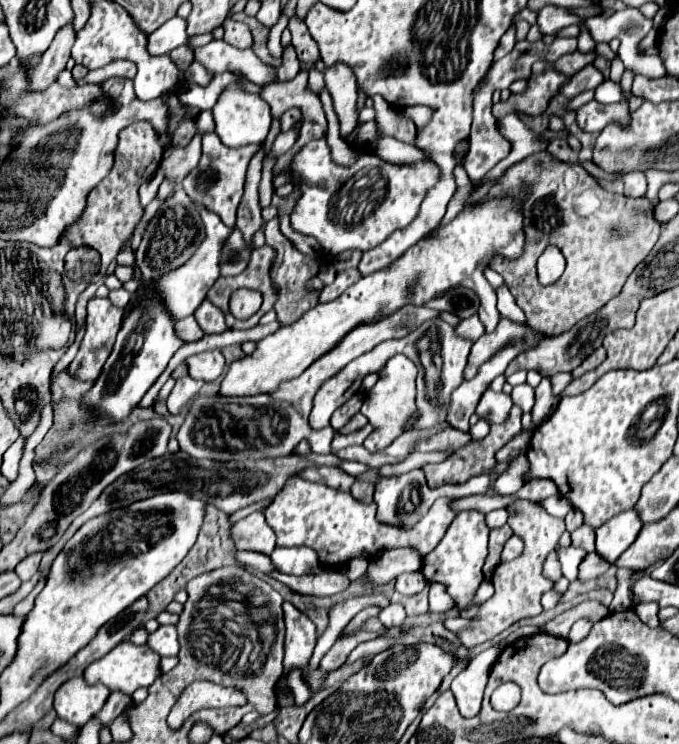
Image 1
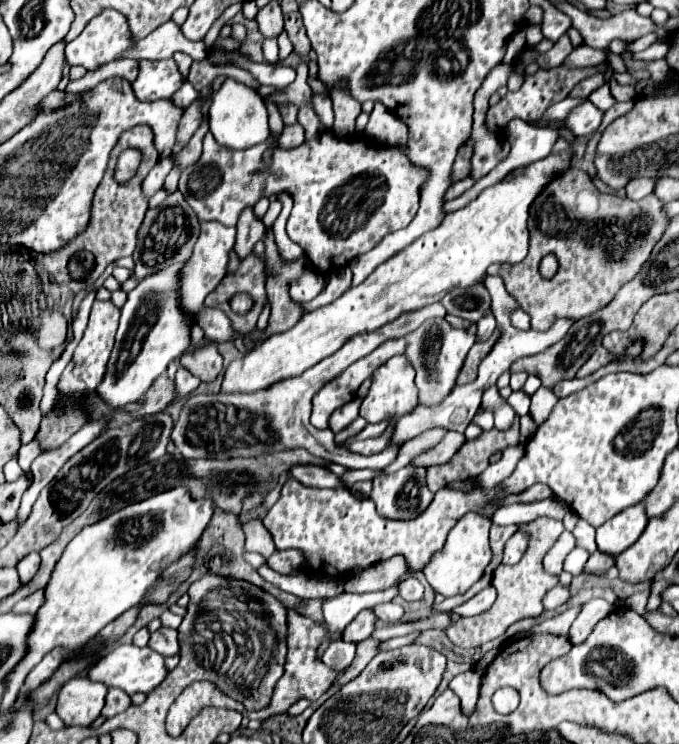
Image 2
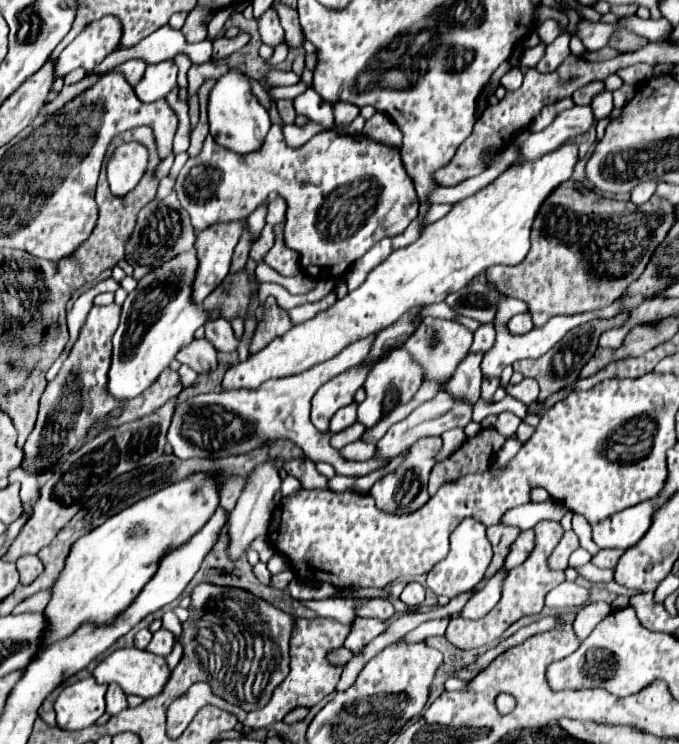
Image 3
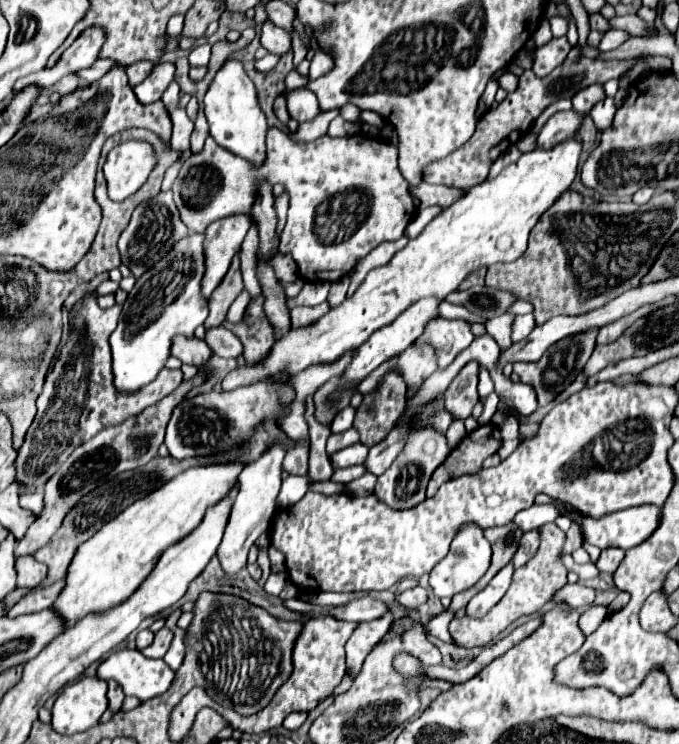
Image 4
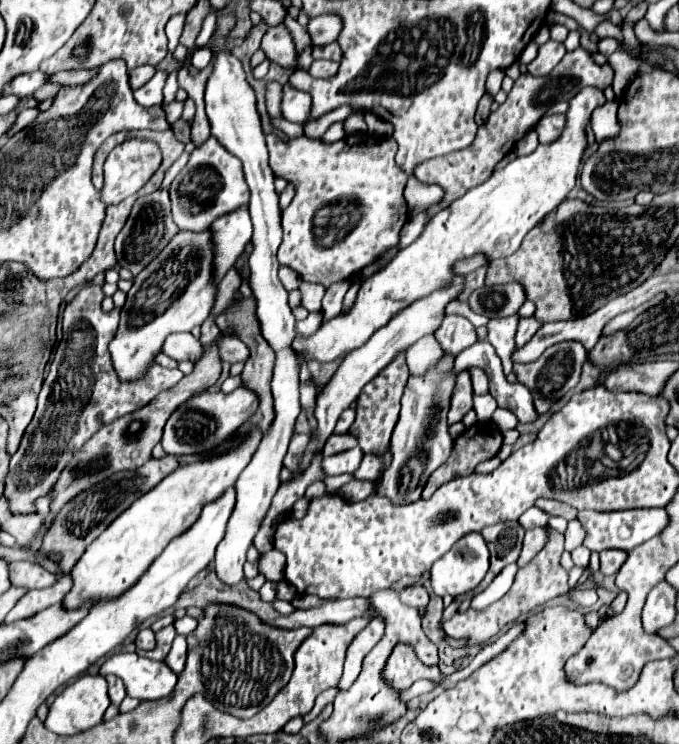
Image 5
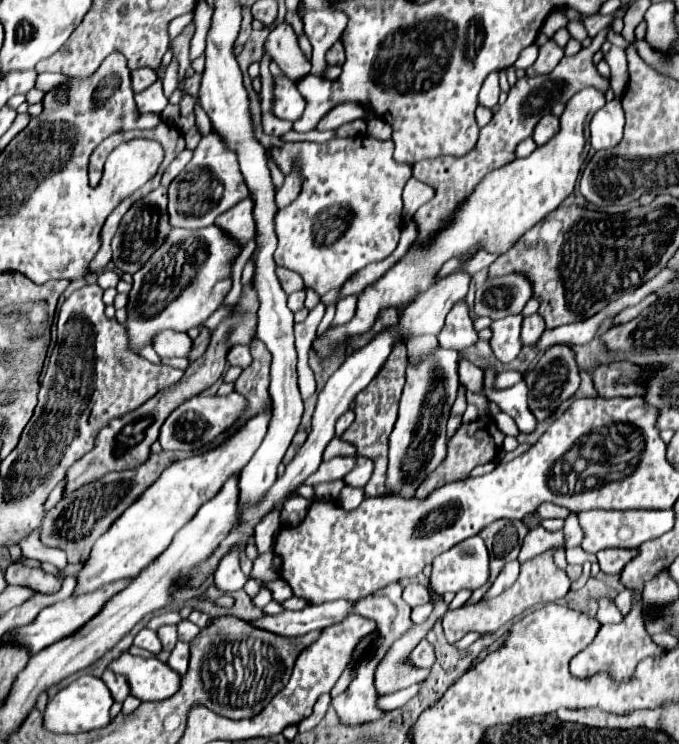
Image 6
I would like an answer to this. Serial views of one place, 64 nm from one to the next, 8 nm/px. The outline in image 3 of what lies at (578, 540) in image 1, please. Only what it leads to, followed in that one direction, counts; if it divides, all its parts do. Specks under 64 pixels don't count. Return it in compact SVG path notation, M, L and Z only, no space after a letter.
M574 514L574 518L572 518L572 530L578 534L578 538L580 538L580 546L586 548L590 554L594 554L594 552L600 550L600 548L594 544L594 540L592 540L592 526L584 516Z

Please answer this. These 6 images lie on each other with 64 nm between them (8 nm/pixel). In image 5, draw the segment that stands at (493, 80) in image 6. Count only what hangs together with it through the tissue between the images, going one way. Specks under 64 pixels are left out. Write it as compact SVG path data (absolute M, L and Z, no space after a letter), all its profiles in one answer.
M494 70L490 76L488 76L488 80L486 80L486 92L488 94L496 94L498 90L500 90L500 84L502 84L502 78L504 78L504 70Z

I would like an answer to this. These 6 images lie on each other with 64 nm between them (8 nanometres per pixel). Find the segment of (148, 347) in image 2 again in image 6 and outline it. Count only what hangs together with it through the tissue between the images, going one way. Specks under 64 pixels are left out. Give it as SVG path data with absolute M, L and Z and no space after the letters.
M216 226L200 228L200 230L182 230L174 228L170 236L166 238L166 244L154 252L152 260L146 262L136 274L134 274L134 284L128 294L128 304L126 304L126 334L128 334L128 348L130 352L138 352L146 346L152 346L156 334L162 330L176 330L176 332L188 332L194 326L202 326L204 320L224 302L226 294L232 288L232 278L230 278L230 266L234 258L238 256L240 248Z

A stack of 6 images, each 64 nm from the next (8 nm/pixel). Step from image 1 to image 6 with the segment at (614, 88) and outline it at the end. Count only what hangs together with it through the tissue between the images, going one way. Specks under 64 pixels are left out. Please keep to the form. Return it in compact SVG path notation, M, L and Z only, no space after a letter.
M621 100L606 102L604 108L600 108L590 122L590 142L594 150L612 148L622 139L625 116L621 106Z

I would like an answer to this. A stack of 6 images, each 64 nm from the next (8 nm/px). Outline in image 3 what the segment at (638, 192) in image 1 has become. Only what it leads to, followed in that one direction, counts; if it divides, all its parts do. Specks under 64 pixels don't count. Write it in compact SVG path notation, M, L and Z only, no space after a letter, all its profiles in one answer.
M654 180L640 182L638 186L632 188L632 192L630 192L630 200L632 200L634 204L642 204L642 202L646 202L646 200L654 194L654 190L656 190L656 182L654 182Z

